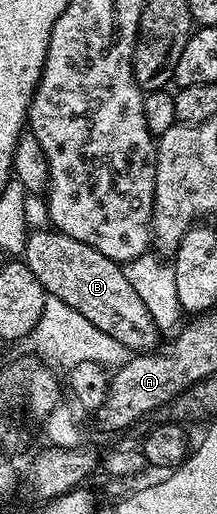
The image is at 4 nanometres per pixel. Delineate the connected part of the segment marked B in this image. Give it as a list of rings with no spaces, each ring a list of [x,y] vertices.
[[[47,228],[31,230],[27,234],[22,259],[49,296],[67,303],[94,327],[116,339],[127,352],[149,353],[159,348],[161,330],[128,282],[119,262],[108,259],[78,239]]]

